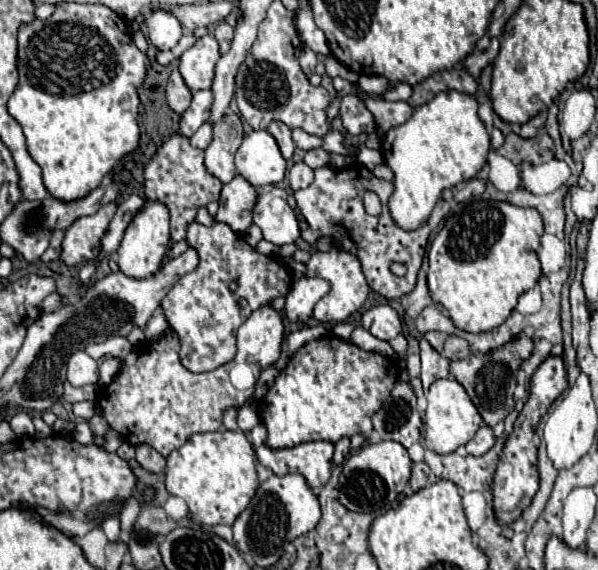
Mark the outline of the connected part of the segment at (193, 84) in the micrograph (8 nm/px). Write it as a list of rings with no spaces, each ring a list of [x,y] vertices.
[[[211,33],[197,39],[195,45],[179,57],[179,71],[191,91],[211,87],[213,71],[219,57],[219,43]]]

